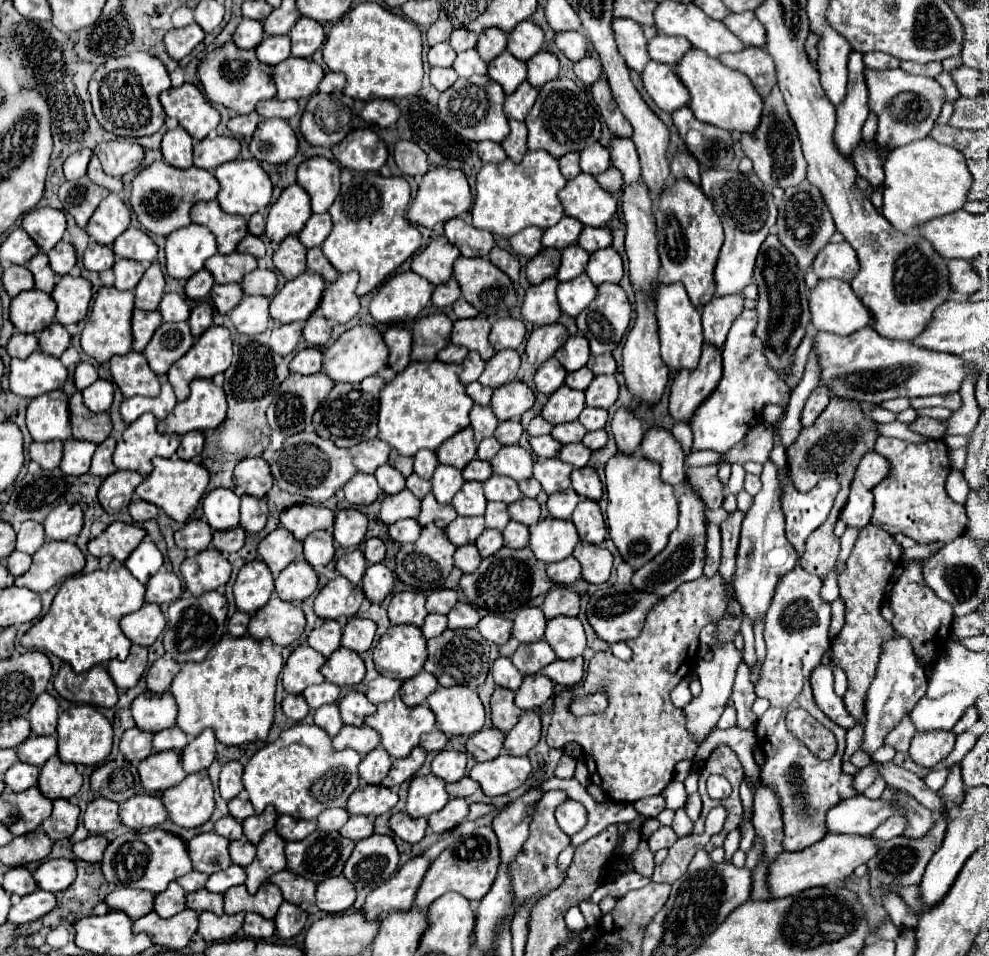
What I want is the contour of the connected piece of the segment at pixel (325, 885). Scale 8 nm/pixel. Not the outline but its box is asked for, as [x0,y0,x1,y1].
[316,876,356,914]

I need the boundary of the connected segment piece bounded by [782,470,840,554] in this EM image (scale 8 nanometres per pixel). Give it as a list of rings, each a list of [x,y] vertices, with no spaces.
[[[788,470],[782,510],[785,516],[786,538],[798,554],[804,552],[806,538],[828,518],[838,490],[838,480],[826,478],[820,480],[820,484],[816,484],[809,492],[798,492]]]

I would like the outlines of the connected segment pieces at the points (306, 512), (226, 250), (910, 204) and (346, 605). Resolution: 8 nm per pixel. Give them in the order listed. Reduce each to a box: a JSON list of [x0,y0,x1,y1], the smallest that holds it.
[[280,504,334,540],[192,200,248,254],[882,136,972,234],[314,576,366,620]]

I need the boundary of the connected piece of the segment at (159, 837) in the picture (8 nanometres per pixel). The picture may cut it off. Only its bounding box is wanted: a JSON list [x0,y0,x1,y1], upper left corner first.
[102,828,192,894]

